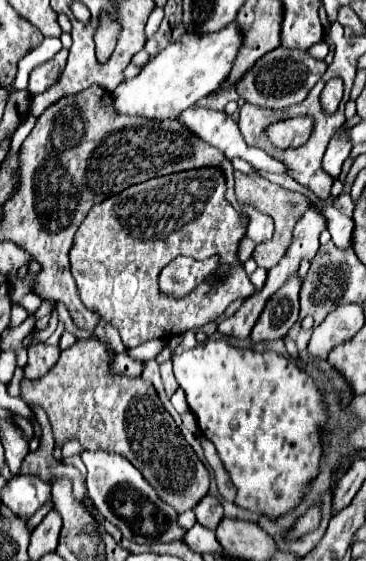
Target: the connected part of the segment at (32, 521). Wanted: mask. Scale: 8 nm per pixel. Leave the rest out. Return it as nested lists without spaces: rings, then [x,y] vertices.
[[[49,500],[43,508],[39,509],[34,516],[31,516],[29,520],[27,520],[27,528],[35,528],[37,524],[41,523],[41,520],[54,508],[53,500]]]

